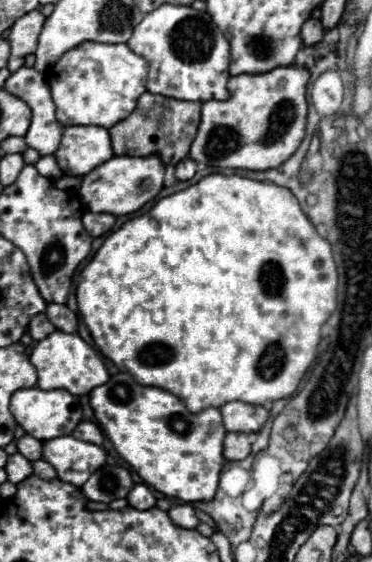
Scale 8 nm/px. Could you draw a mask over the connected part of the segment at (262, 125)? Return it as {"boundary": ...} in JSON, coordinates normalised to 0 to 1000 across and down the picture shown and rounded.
{"boundary":[[[750,119],[707,133],[637,133],[610,148],[616,176],[610,180],[551,180],[540,190],[540,219],[530,240],[513,254],[508,279],[530,290],[556,290],[567,297],[621,297],[621,301],[739,301],[766,290],[809,247],[820,244],[820,212],[825,212],[825,155],[831,126],[798,119]]]}

